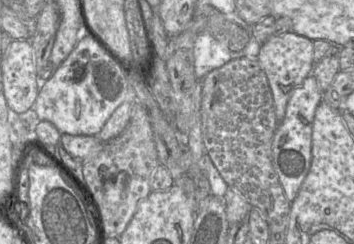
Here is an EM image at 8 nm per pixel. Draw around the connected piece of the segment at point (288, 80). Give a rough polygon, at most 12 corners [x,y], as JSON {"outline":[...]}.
{"outline":[[271,36],[258,61],[278,126],[294,90],[314,69],[314,42]]}

